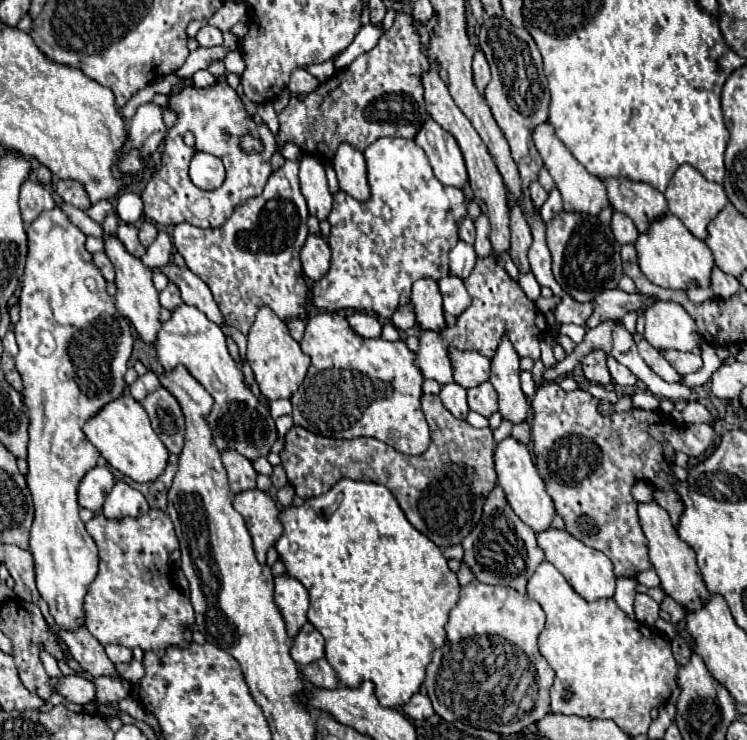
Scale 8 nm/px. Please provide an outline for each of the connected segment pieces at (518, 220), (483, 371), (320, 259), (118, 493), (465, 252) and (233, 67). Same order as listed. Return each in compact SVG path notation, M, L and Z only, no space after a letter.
M509 199L509 229L511 229L511 249L509 255L513 263L517 265L520 273L530 271L530 264L527 261L527 251L531 245L531 231L527 227L527 221L523 219L523 211L519 203Z
M451 351L451 361L455 369L455 383L459 383L461 387L471 389L489 381L491 361L487 357L469 351Z
M309 235L307 243L301 249L301 263L303 263L303 273L309 279L319 281L321 277L325 277L325 273L331 267L331 249L327 241L323 237Z
M117 481L113 491L107 495L103 505L103 515L109 519L123 519L123 517L139 517L149 511L149 503L141 491L133 489L131 485Z
M457 241L457 245L451 247L449 251L449 267L451 267L451 275L457 275L461 279L467 279L467 275L473 271L477 261L475 249L469 243Z
M227 51L223 63L225 63L225 67L227 67L229 73L235 73L235 75L243 73L243 59L241 59L239 51Z

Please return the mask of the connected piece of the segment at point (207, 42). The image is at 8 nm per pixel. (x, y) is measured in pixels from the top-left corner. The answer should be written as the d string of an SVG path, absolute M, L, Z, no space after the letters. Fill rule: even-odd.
M203 25L203 27L199 29L199 33L195 35L195 39L197 39L197 43L199 43L201 47L223 45L223 35L221 35L221 31L219 31L217 27L213 27L213 25Z

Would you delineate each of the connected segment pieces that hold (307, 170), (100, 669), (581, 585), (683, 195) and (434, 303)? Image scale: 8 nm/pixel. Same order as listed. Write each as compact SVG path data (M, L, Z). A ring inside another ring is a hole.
M305 155L299 163L299 185L307 199L309 213L319 221L325 221L333 207L333 195L327 187L327 177L323 163L311 155Z
M85 627L83 631L79 631L79 635L63 635L63 631L59 631L59 635L63 637L71 655L81 663L85 671L89 671L91 675L105 675L105 677L121 679L115 665L107 657L103 645Z
M553 527L543 531L543 533L537 533L537 543L545 551L545 559L561 571L561 575L569 581L569 585L585 601L597 601L597 599L613 597L613 593L615 593L615 573L613 573L613 563L605 553L601 553L593 547L587 547L585 543L581 543L579 539L575 539L567 531L557 531Z
M681 165L675 175L671 177L667 191L665 191L667 203L669 203L669 213L679 217L685 227L697 237L697 239L707 239L707 225L715 219L715 215L729 203L727 193L723 189L723 185L711 183L707 181L697 169L693 169L691 165Z
M431 277L417 279L417 281L413 283L411 303L415 305L417 323L419 323L423 329L441 331L441 329L445 327L441 293L439 293L439 285L437 285L435 279L431 279Z

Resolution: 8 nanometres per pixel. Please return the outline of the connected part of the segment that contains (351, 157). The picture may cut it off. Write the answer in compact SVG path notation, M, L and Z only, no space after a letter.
M343 143L335 153L333 169L345 193L349 193L357 201L369 199L367 167L365 167L365 157L361 151L355 151L349 143Z

